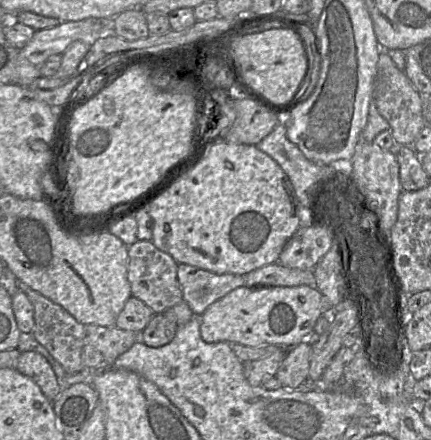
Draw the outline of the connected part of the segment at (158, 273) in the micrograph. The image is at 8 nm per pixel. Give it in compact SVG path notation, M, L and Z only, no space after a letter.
M138 240L128 246L127 277L131 296L143 301L155 314L163 313L183 301L177 271L178 263L169 254L159 250L152 241Z

